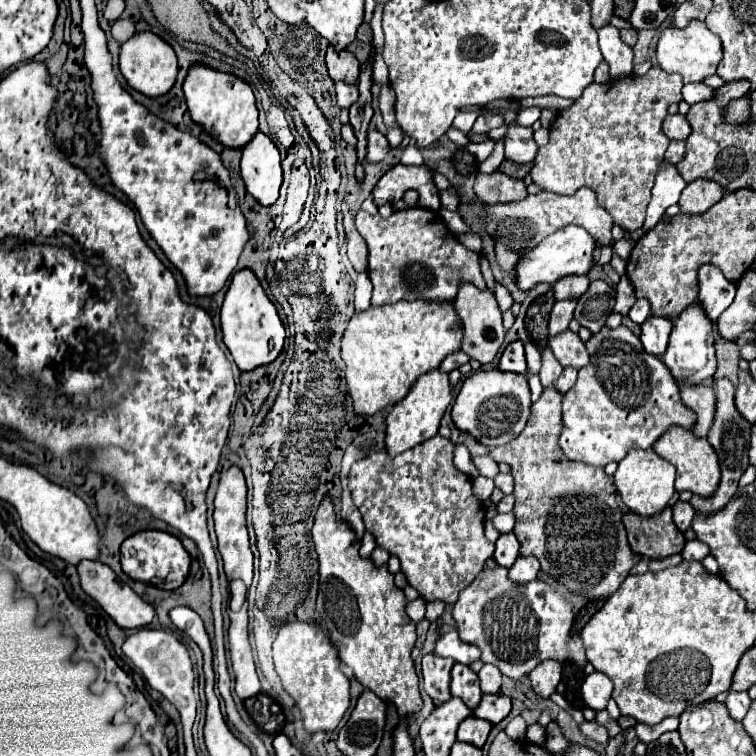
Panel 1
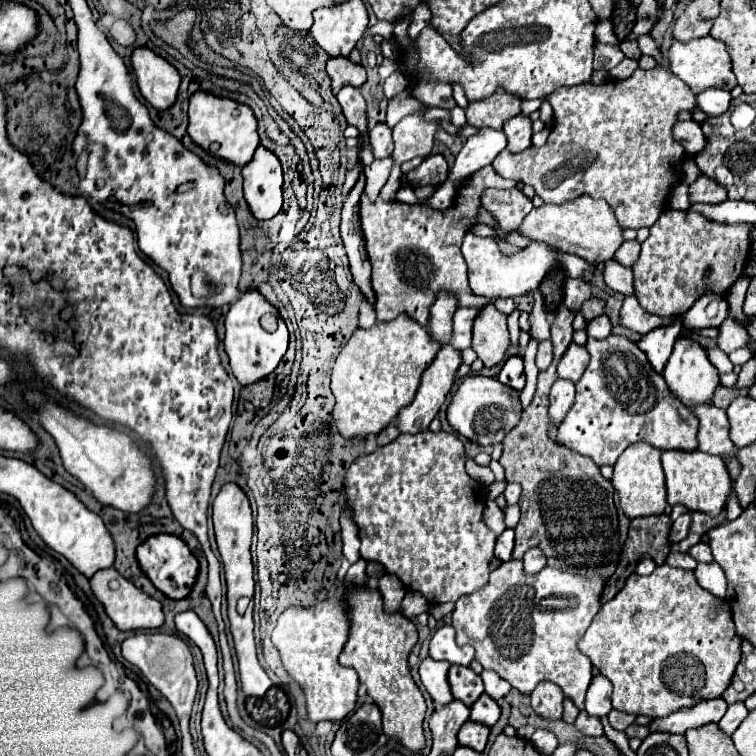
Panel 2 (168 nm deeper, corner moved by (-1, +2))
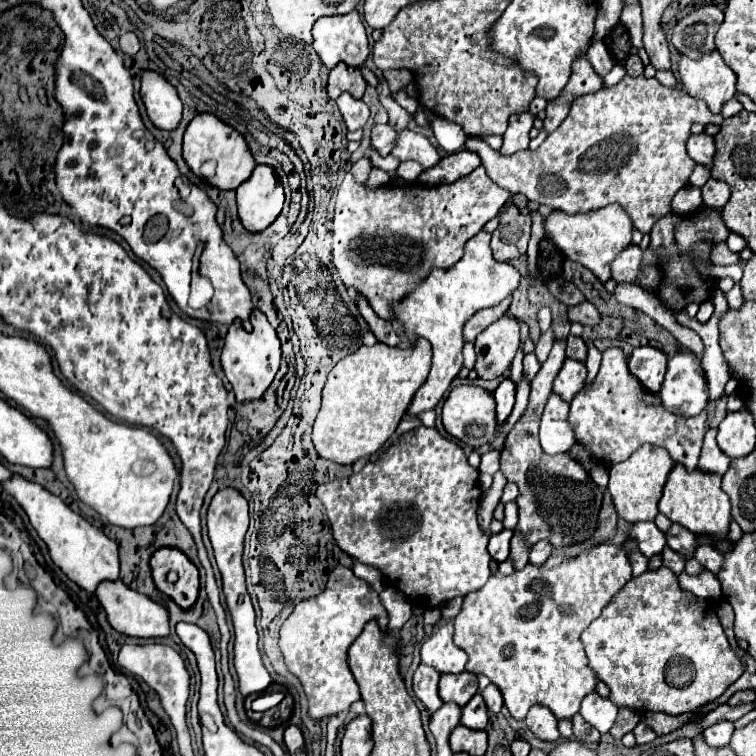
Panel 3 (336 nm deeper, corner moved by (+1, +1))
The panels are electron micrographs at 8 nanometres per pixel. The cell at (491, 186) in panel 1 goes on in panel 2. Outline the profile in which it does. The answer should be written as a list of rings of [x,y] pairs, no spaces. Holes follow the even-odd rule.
[[[488,188],[488,192],[482,194],[482,208],[488,210],[496,220],[496,238],[504,240],[508,234],[520,232],[524,216],[532,210],[532,200],[526,198],[518,188]]]

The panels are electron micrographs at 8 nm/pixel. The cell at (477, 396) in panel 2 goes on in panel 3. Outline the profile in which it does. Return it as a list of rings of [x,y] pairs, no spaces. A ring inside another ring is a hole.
[[[460,385],[460,387],[454,387],[448,395],[448,399],[444,401],[444,407],[442,407],[442,423],[446,427],[446,431],[460,439],[462,443],[466,443],[468,447],[472,449],[478,449],[486,443],[490,443],[490,439],[496,435],[498,431],[498,425],[496,425],[496,401],[492,397],[490,391],[482,389],[482,387],[476,387],[476,385]]]

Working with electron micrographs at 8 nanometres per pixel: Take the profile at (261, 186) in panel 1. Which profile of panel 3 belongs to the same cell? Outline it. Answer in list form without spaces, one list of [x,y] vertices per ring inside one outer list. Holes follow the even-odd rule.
[[[256,165],[248,181],[244,181],[236,193],[238,217],[252,233],[266,229],[282,211],[284,191],[270,165]]]

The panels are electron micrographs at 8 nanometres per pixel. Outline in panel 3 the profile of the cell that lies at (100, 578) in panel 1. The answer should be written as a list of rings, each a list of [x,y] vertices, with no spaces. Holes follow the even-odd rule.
[[[116,579],[116,581],[102,581],[96,587],[94,593],[96,593],[100,605],[104,607],[106,615],[108,615],[108,623],[118,633],[124,633],[124,635],[130,635],[130,637],[144,637],[144,639],[166,637],[168,635],[168,611],[162,605],[154,603],[150,597],[132,591],[120,579]]]

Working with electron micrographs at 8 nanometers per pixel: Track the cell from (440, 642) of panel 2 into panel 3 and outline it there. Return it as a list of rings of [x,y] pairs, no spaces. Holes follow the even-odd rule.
[[[452,621],[444,623],[438,631],[434,631],[420,649],[422,663],[436,667],[440,673],[462,673],[466,667],[466,653],[452,643]]]

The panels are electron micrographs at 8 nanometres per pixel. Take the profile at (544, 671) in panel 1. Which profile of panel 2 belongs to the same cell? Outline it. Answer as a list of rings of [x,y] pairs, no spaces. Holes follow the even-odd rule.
[[[538,684],[538,688],[530,694],[530,706],[536,716],[546,720],[560,720],[562,718],[562,690],[556,684]]]

